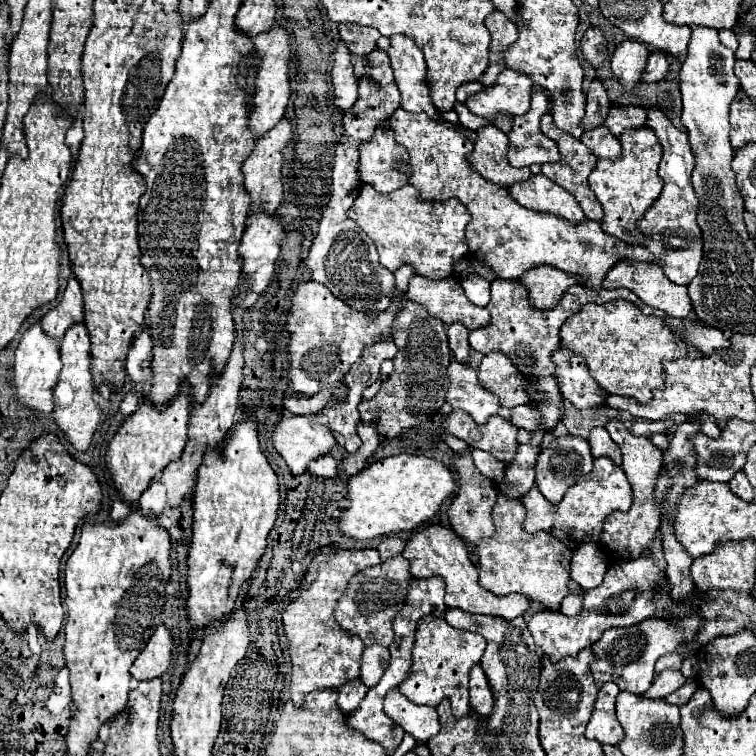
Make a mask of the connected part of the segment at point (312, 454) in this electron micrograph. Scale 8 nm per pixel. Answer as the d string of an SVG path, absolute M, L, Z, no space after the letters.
M282 415L274 425L272 443L290 471L300 475L310 461L330 453L336 439L330 429L316 423L310 415Z

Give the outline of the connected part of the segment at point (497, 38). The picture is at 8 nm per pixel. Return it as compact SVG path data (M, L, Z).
M494 11L484 19L484 25L488 27L492 41L490 41L490 63L486 73L482 73L482 77L478 79L482 85L492 85L498 77L498 73L502 73L506 69L504 65L504 51L506 47L510 47L516 37L516 25L502 13L502 11Z

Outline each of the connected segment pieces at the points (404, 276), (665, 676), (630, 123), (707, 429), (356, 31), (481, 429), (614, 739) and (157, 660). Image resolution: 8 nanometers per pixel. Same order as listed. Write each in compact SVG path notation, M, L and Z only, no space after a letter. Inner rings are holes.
M400 267L394 277L396 277L396 289L398 291L406 291L408 287L408 279L414 275L414 271L410 271L410 267Z
M666 669L654 677L652 687L646 691L646 697L652 697L652 699L666 697L666 695L670 695L670 691L676 691L684 681L686 681L686 677L680 671Z
M612 103L608 117L604 119L604 127L608 127L608 131L614 137L622 135L624 129L638 129L644 125L646 125L646 109L640 105L618 107L618 103Z
M700 413L698 419L702 421L702 423L700 423L700 431L702 431L702 433L706 433L706 435L710 435L710 437L720 435L720 429L718 429L718 425L716 425L716 421L714 421L712 415L708 415L708 413Z
M342 23L338 25L340 39L348 45L348 49L354 55L366 55L376 47L376 41L380 39L380 33L372 27L362 27L354 23Z
M448 409L444 429L450 435L466 441L470 447L490 453L498 461L510 463L510 459L514 459L514 451L518 447L516 427L510 427L510 423L506 423L506 419L500 415L494 415L484 425L478 425L466 411Z
M614 683L600 685L598 699L596 699L594 711L592 711L592 719L586 727L588 739L594 739L602 745L618 745L624 739L624 731L614 713L618 691L620 689Z
M158 627L134 665L130 667L130 675L136 681L150 681L156 677L162 677L166 669L170 667L172 659L172 635L166 627Z

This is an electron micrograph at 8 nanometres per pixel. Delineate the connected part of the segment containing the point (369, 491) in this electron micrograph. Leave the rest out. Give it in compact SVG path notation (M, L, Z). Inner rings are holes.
M394 455L378 459L348 479L348 509L342 511L338 527L356 541L368 541L378 535L412 531L432 519L446 497L456 489L454 473L442 463L420 455Z

